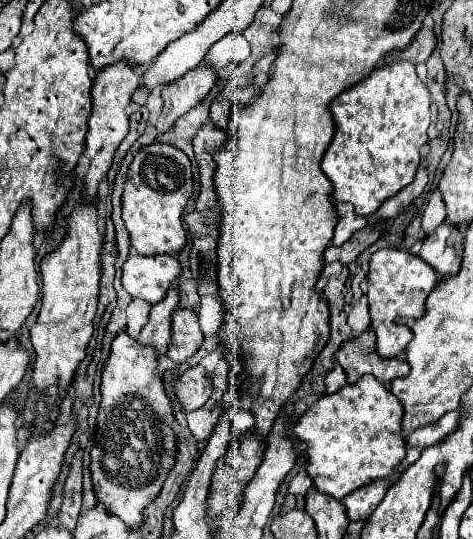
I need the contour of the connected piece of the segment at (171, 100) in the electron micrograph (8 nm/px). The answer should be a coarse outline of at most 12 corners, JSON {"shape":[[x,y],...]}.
{"shape":[[195,69],[165,85],[155,123],[167,133],[217,81],[215,69]]}

